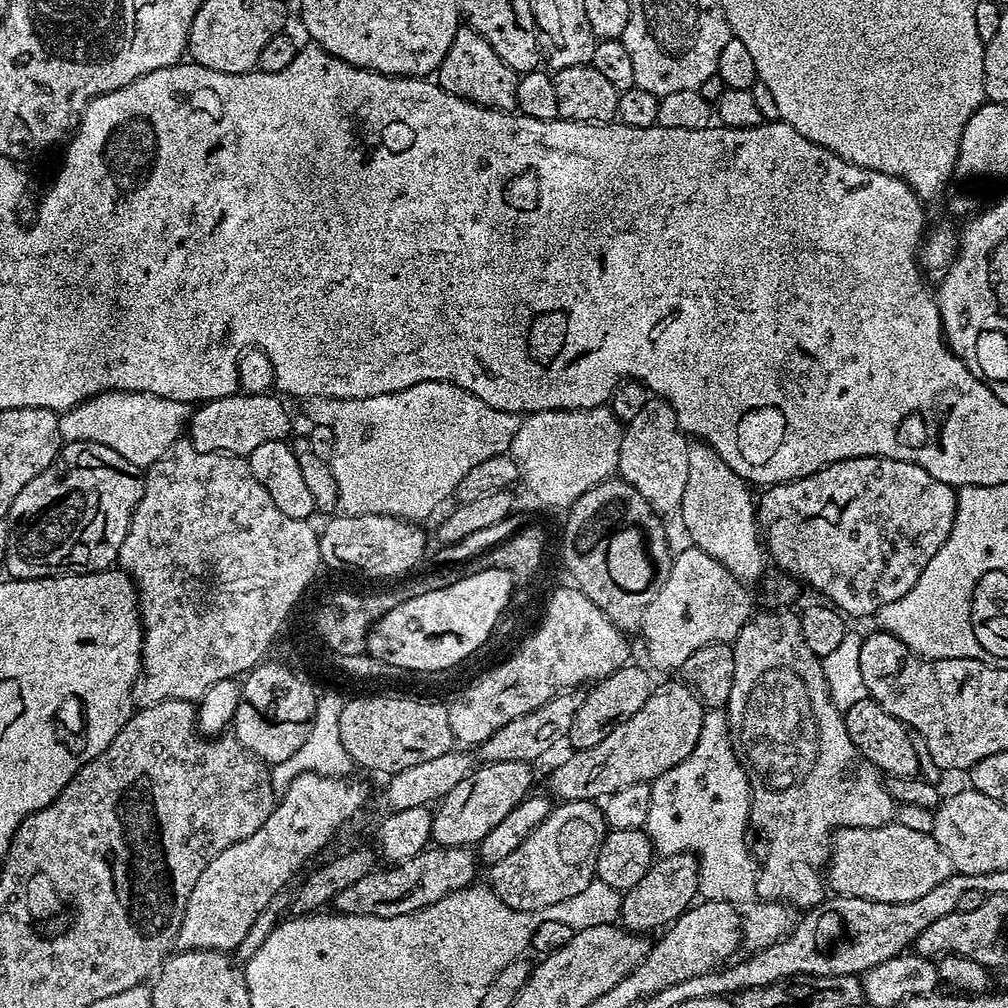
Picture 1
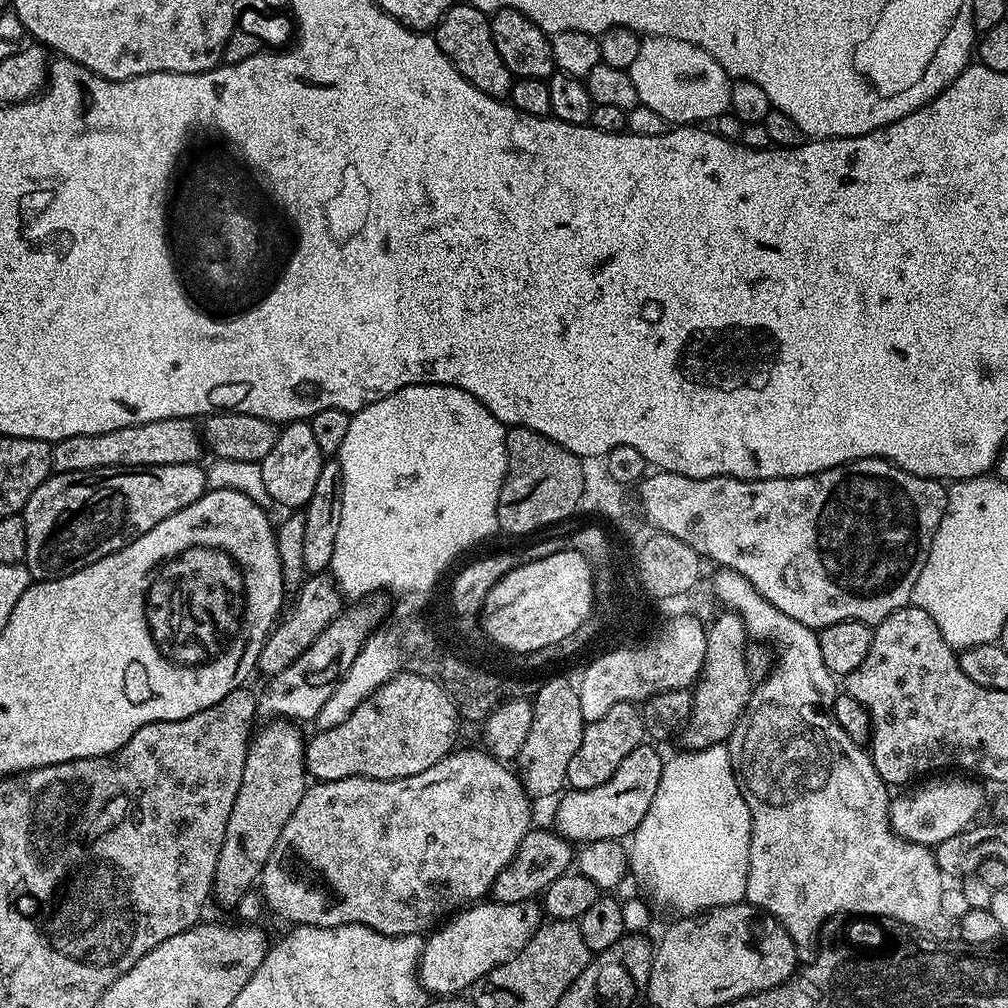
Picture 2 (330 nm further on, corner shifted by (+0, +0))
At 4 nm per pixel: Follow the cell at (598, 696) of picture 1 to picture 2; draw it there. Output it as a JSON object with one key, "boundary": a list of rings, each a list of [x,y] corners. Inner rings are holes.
{"boundary":[[[615,704],[602,714],[602,718],[585,723],[582,742],[574,758],[570,758],[570,767],[566,770],[569,789],[590,790],[602,786],[622,766],[622,758],[630,754],[639,744],[645,743],[644,718],[641,709],[635,704]]]}

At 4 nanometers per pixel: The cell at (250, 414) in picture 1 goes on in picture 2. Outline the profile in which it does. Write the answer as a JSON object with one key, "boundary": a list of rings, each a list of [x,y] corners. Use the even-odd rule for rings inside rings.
{"boundary":[[[191,419],[155,420],[145,424],[126,426],[122,430],[110,430],[106,434],[82,434],[74,438],[62,438],[52,444],[50,462],[52,472],[89,472],[95,468],[145,468],[146,466],[178,466],[195,464],[201,458],[202,436]]]}

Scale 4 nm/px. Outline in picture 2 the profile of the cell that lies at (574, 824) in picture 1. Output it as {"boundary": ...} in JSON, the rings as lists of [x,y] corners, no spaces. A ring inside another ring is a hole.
{"boundary":[[[529,901],[509,904],[476,902],[465,907],[445,919],[424,940],[418,969],[420,985],[424,987],[425,993],[436,998],[467,993],[473,982],[482,978],[482,974],[517,956],[530,942],[541,923],[541,909]]]}

